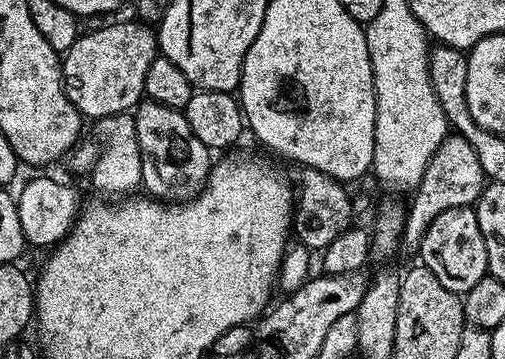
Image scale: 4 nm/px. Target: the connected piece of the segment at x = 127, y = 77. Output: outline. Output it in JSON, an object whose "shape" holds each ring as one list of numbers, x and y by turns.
{"shape":[[117,21,90,33,82,32,76,43,63,54,61,62,67,99,75,103,85,119,136,110,145,91,147,71,158,56,157,34,144,21]]}

